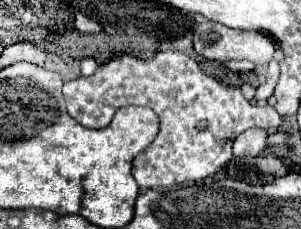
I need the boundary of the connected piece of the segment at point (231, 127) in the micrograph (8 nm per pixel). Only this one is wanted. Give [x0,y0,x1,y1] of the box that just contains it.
[63,51,283,189]

